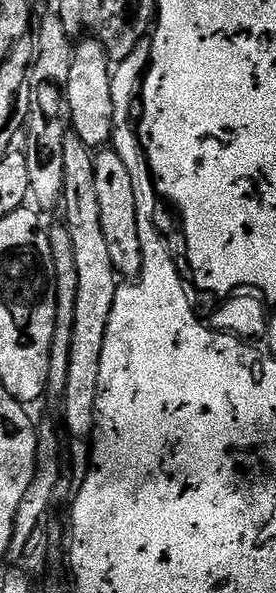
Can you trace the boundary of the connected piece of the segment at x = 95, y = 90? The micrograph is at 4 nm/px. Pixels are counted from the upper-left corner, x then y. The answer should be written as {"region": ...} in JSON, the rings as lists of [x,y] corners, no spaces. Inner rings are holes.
{"region":[[[83,37],[83,42],[73,47],[66,85],[66,99],[70,105],[72,132],[91,148],[102,148],[114,137],[114,109],[112,108],[112,59],[95,38]]]}

